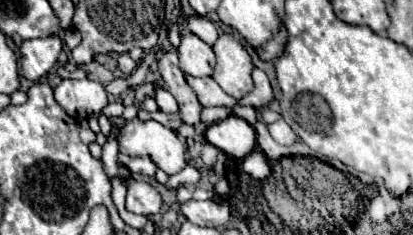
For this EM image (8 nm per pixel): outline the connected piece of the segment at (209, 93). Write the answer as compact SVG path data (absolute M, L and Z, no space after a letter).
M185 75L187 83L193 87L193 91L197 93L199 97L199 103L203 107L233 107L237 105L237 99L229 97L217 83L213 77L203 77L203 79L195 79L195 77L189 77Z

